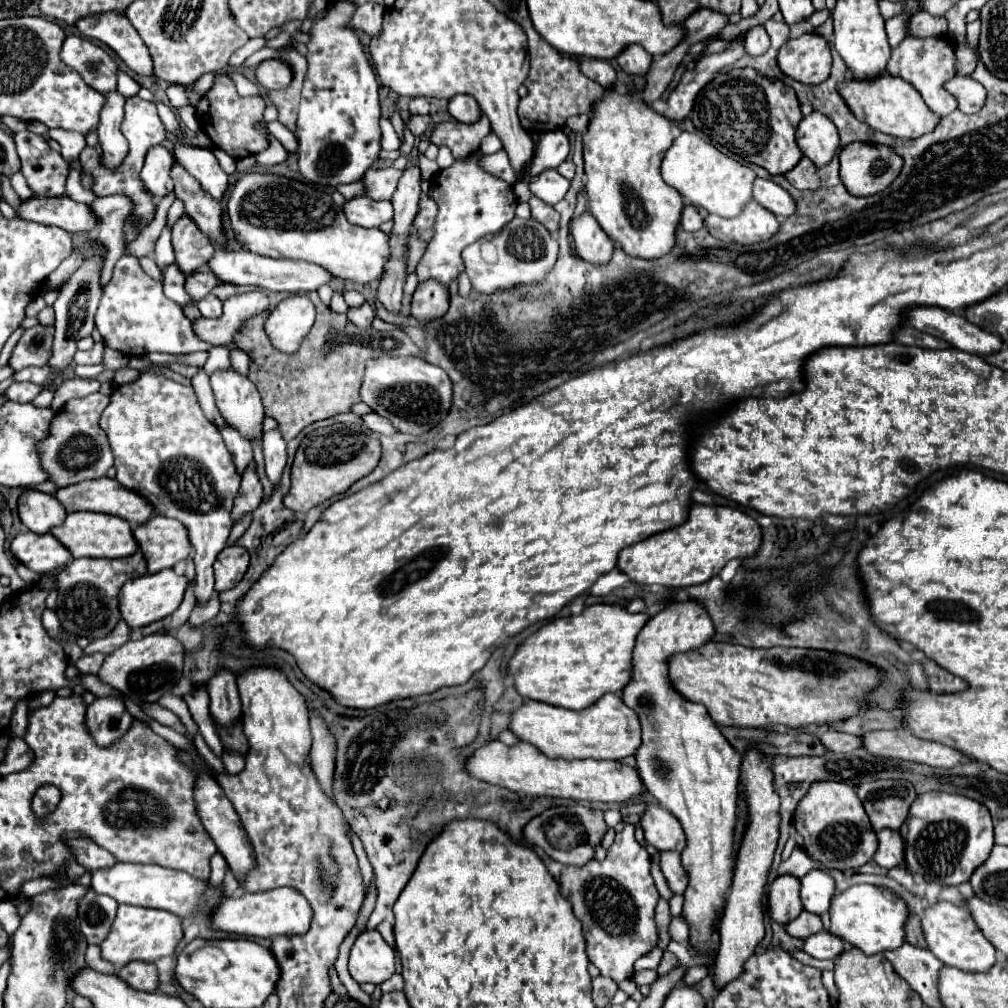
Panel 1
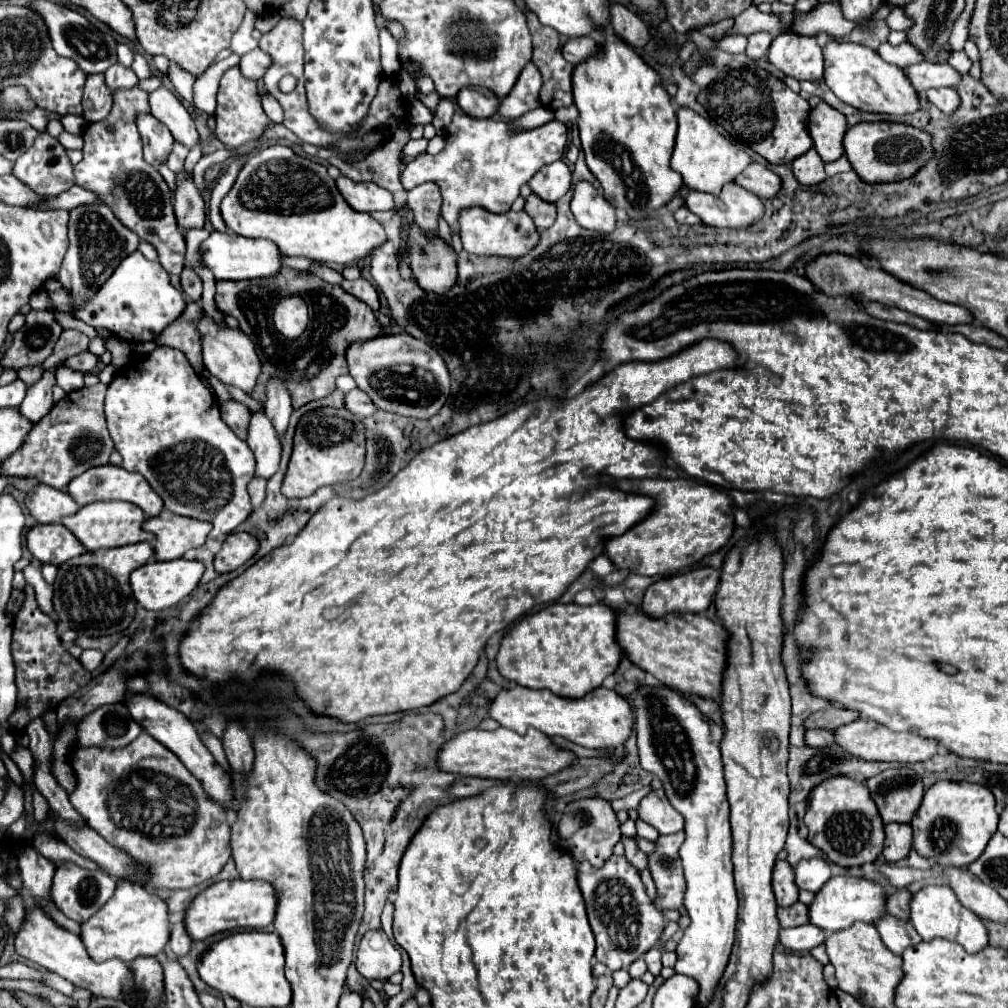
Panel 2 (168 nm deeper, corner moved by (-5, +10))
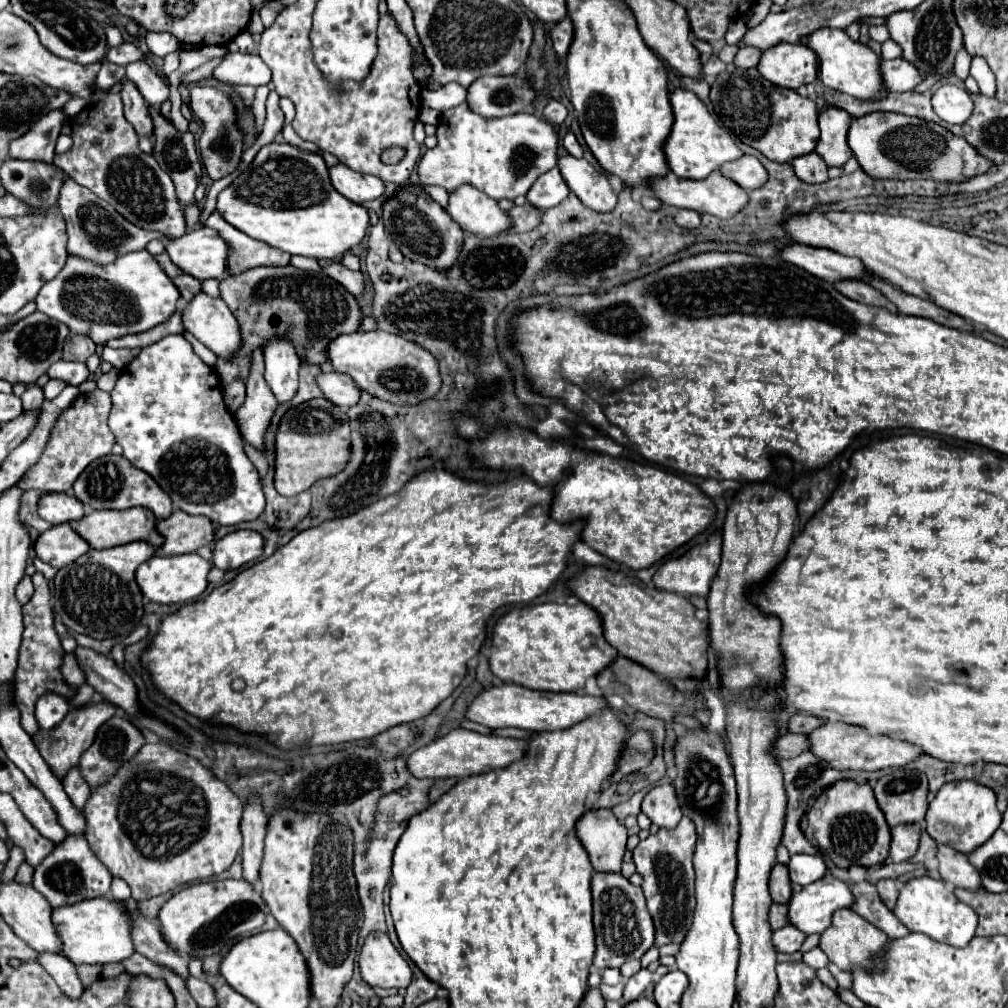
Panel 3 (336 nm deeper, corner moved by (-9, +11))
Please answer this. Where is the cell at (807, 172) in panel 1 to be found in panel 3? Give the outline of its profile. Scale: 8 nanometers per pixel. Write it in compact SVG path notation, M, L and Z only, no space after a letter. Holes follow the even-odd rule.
M810 152L810 154L804 154L804 156L796 158L792 162L792 166L794 166L796 176L802 182L818 184L818 182L826 182L828 180L828 166L822 160L822 156L818 156L816 152Z

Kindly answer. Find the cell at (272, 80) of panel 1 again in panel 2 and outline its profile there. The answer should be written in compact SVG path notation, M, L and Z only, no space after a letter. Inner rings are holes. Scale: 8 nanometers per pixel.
M254 49L250 53L246 53L240 63L240 73L246 77L246 79L252 79L252 81L260 81L266 73L266 69L270 67L270 57L266 57L266 53L262 53L260 49Z

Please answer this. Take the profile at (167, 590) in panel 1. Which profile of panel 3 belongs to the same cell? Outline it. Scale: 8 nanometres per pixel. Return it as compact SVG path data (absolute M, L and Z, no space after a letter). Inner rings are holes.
M184 554L184 556L172 556L172 558L158 558L152 556L148 562L144 562L136 570L136 582L150 602L158 604L184 604L196 596L200 596L206 586L208 586L208 572L210 572L210 562L200 558L198 554Z

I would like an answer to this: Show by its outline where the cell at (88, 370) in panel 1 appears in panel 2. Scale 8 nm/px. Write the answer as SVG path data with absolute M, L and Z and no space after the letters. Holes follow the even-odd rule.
M64 365L56 369L54 377L56 377L56 385L60 385L64 391L66 389L74 391L74 389L82 389L84 387L84 375L82 373L74 373L72 369L66 369Z

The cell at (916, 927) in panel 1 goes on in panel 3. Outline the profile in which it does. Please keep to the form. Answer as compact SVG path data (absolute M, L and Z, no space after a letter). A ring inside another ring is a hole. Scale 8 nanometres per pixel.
M880 880L878 884L876 884L876 888L878 888L878 892L880 892L880 898L882 898L882 902L890 908L890 910L894 910L894 904L896 904L896 900L898 900L898 884L894 882L894 880Z

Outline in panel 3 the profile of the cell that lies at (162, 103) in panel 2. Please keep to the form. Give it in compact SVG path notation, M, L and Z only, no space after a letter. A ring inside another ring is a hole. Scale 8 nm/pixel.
M144 60L128 64L126 78L136 84L148 106L160 108L166 100L170 100L170 88L156 76L156 70Z

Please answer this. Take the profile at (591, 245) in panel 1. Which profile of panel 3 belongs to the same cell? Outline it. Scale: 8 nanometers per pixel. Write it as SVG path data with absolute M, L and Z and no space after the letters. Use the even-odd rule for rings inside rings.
M562 156L558 158L558 168L570 186L570 190L594 212L612 212L616 206L616 194L608 184L608 178L590 166L584 158Z

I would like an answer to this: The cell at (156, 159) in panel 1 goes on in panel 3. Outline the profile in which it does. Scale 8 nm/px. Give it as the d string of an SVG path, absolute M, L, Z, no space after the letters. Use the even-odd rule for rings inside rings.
M122 80L124 88L122 88L122 102L124 102L124 116L126 120L134 126L134 130L140 136L152 138L154 134L154 124L152 124L152 116L148 110L146 100L142 100L142 94L138 92L138 88L134 88L134 84L130 80Z

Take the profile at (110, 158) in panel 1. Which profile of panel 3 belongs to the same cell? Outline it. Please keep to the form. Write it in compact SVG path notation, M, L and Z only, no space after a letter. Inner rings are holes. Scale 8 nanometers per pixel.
M124 42L120 48L110 48L106 60L112 62L112 64L118 64L118 66L126 66L126 64L130 64L130 62L136 62L136 60L142 58L142 56L144 56L144 54L142 54L142 50L140 50L136 44Z

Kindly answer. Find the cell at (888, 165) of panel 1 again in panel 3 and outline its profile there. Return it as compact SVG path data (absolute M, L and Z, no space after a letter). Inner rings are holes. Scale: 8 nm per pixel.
M874 112L852 120L848 132L848 146L852 148L862 170L866 170L868 176L872 178L882 178L882 180L884 178L888 180L888 176L884 174L896 174L894 180L912 180L912 178L948 180L948 178L936 178L936 168L940 168L938 162L948 152L956 152L956 156L962 160L962 176L966 176L966 180L976 174L988 172L992 168L992 164L982 156L978 156L976 150L966 140L954 136L946 128L934 122L926 122L902 114L890 114L890 112Z

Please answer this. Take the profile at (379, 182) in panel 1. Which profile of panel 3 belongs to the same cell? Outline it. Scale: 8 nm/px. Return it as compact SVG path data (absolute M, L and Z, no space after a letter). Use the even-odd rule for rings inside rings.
M462 102L440 116L436 138L438 146L426 150L418 162L418 182L420 186L442 186L448 194L458 184L470 184L494 200L514 200L558 162L558 132L548 120L534 114L482 118Z

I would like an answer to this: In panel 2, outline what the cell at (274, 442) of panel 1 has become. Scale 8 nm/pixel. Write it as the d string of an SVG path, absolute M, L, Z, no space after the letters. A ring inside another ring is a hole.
M270 377L266 385L266 401L264 401L264 411L274 421L274 427L278 429L278 435L284 435L288 427L288 419L292 413L292 399L290 391L278 377Z

